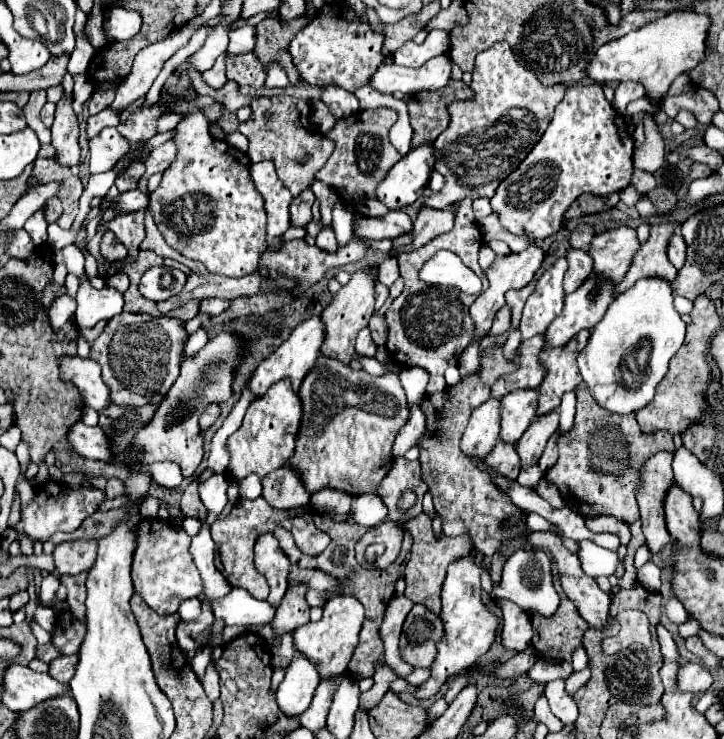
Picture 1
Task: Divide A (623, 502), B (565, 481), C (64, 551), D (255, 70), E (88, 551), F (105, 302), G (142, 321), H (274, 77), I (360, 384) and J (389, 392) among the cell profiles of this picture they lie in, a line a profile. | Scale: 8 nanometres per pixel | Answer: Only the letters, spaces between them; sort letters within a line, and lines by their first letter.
A B
C E
D
F
G
H
I J

